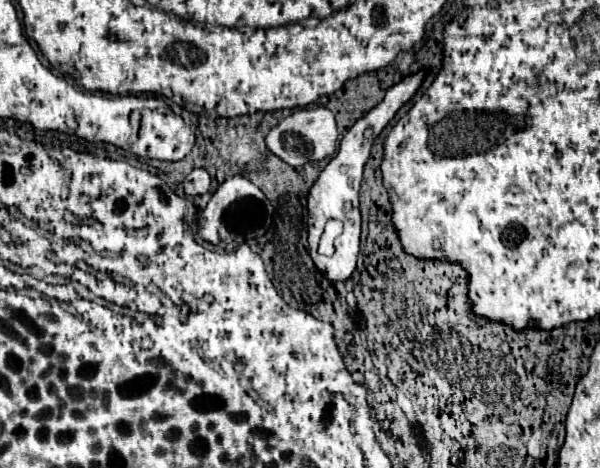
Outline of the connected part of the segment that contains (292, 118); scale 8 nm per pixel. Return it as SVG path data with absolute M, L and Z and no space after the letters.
M316 106L316 108L302 108L302 110L292 112L290 116L286 116L280 124L276 124L268 132L266 146L272 154L282 158L290 166L302 166L306 162L322 160L322 158L334 154L336 138L338 138L338 130L336 130L334 114L324 106Z

